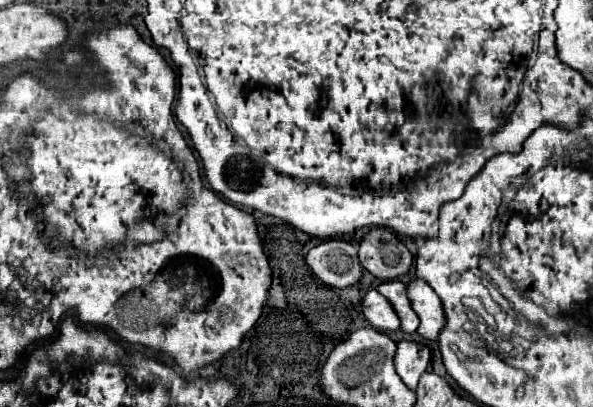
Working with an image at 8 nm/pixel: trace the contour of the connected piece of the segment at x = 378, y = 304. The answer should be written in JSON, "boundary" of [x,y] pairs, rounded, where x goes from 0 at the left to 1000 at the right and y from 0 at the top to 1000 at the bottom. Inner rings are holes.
{"boundary":[[[624,713],[610,742],[614,757],[614,776],[617,786],[644,816],[668,816],[675,806],[675,786],[664,767],[664,757],[658,757],[658,742],[648,737],[648,727],[637,713]]]}

